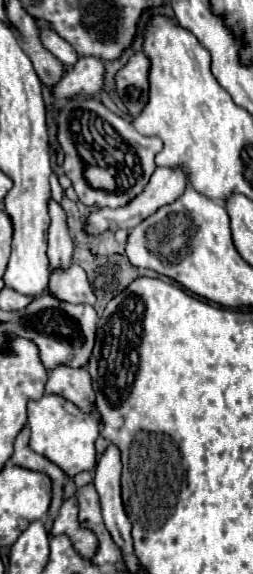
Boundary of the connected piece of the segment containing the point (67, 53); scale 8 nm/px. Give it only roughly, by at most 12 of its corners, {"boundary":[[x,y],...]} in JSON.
{"boundary":[[39,20],[41,42],[65,66],[79,60],[75,48]]}

